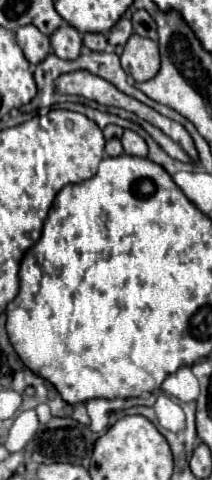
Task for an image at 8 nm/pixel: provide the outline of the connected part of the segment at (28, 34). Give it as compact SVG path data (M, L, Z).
M24 25L16 31L16 41L30 63L40 63L50 51L50 37L32 25Z

